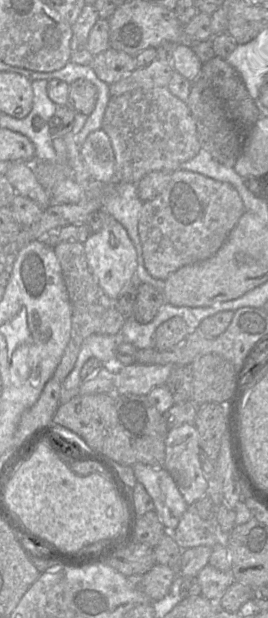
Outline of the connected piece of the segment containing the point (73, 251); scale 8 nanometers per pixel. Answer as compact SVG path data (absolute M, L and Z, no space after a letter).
M62 242L53 250L61 264L64 282L72 305L70 339L52 377L62 383L73 370L84 340L92 334L115 335L120 332L126 319L117 309L117 300L105 294L90 272L83 243Z

